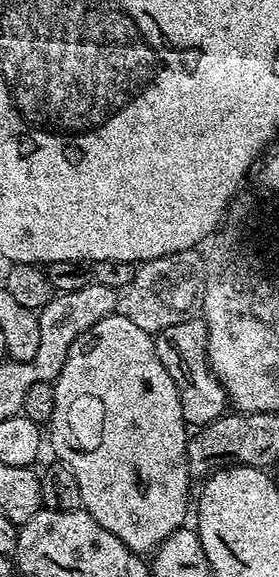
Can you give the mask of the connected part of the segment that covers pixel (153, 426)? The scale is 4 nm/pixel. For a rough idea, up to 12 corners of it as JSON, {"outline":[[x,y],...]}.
{"outline":[[95,321],[48,446],[142,557],[191,511],[179,389],[150,332]]}

